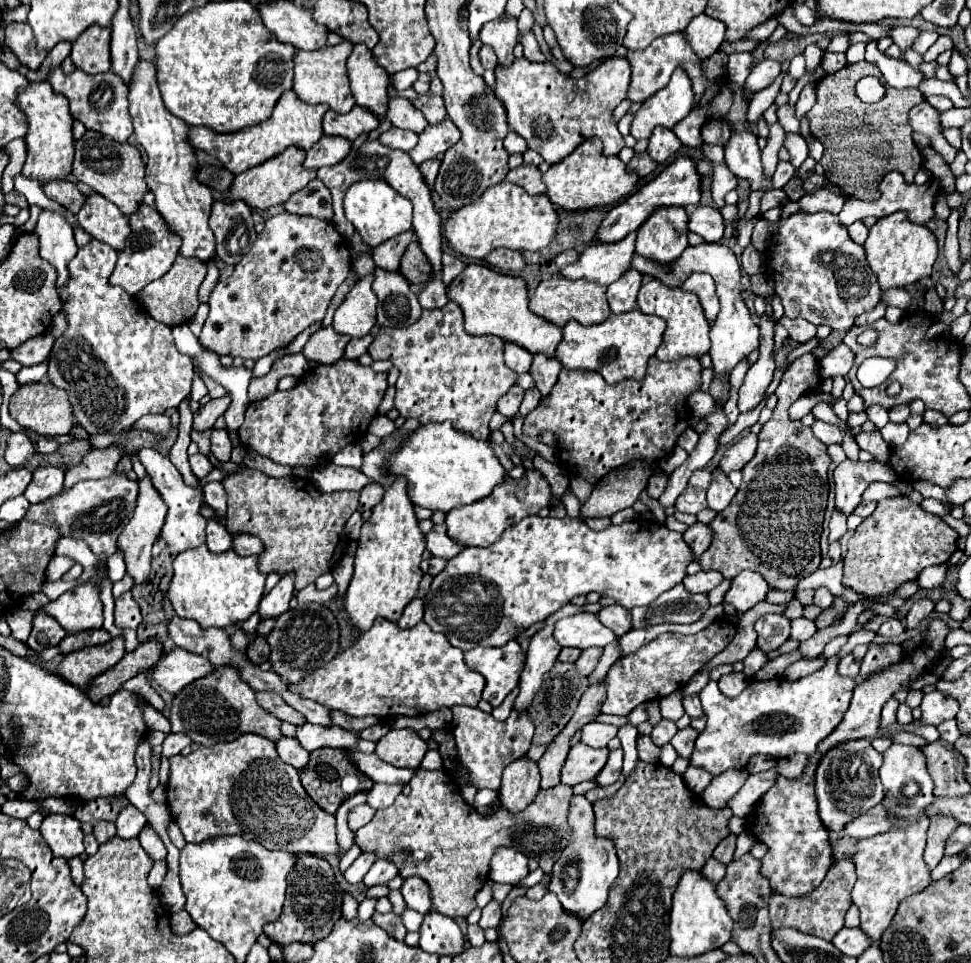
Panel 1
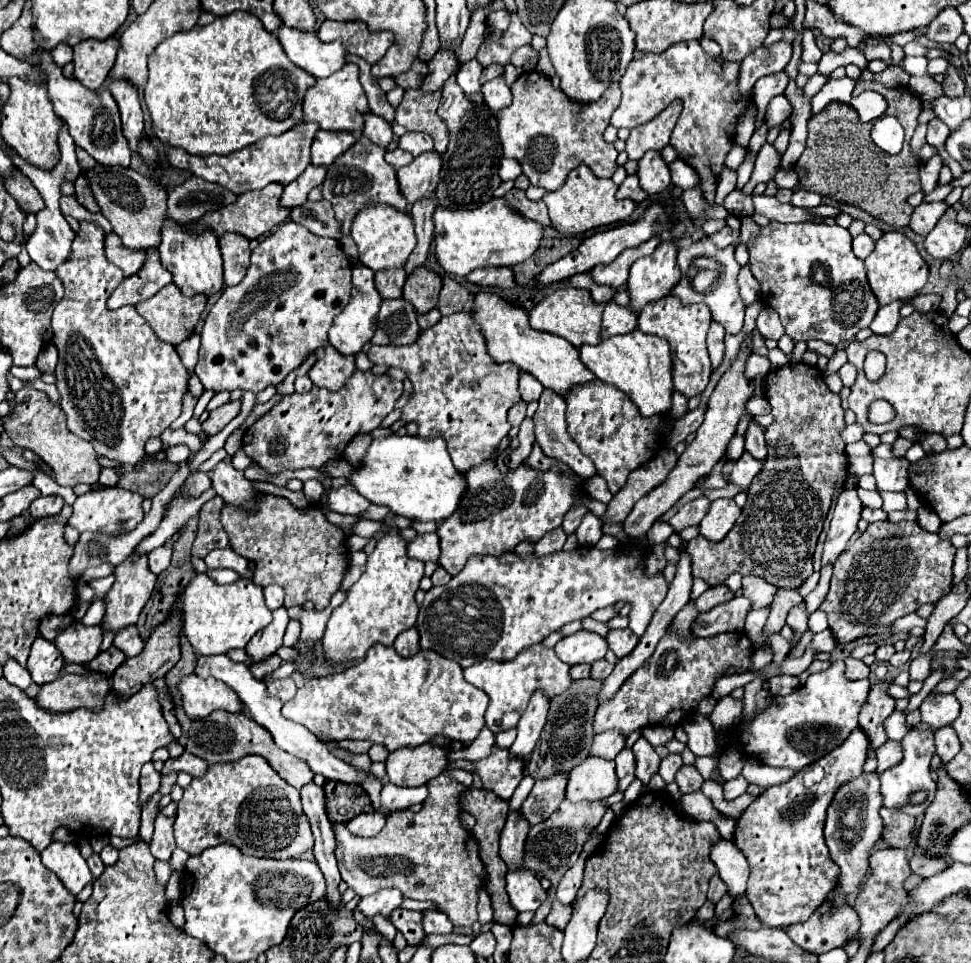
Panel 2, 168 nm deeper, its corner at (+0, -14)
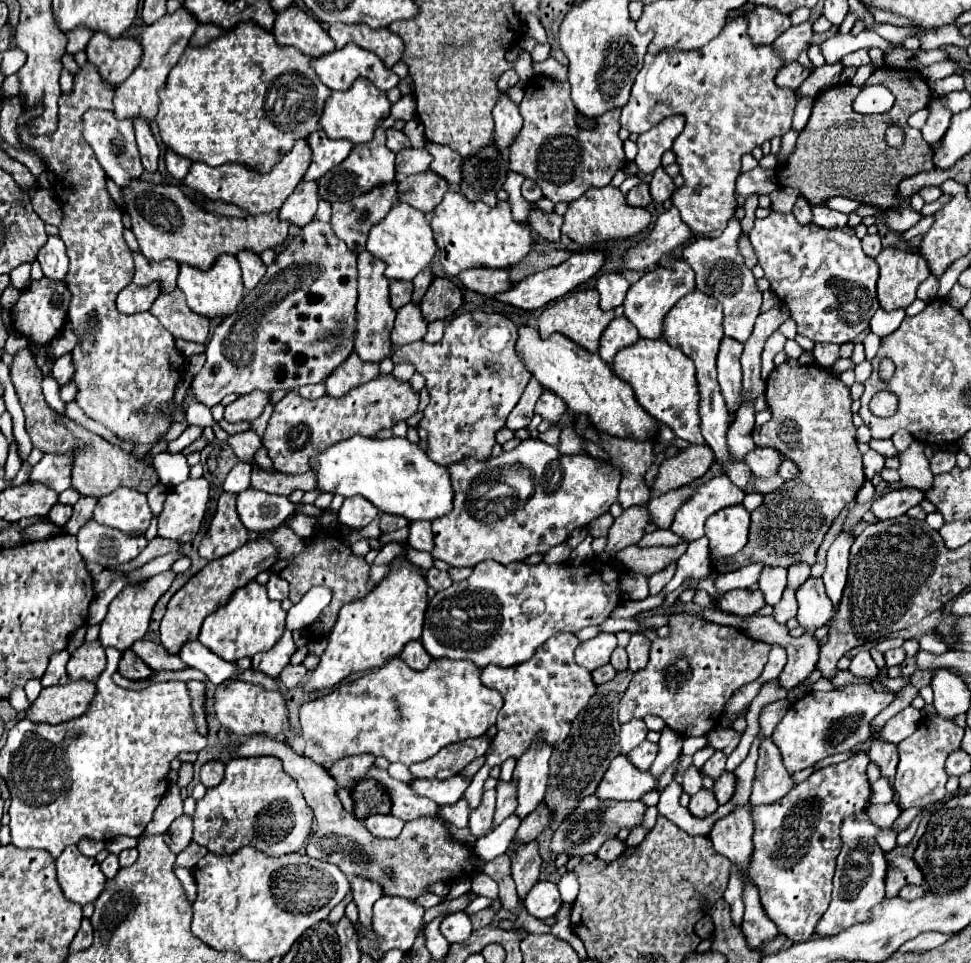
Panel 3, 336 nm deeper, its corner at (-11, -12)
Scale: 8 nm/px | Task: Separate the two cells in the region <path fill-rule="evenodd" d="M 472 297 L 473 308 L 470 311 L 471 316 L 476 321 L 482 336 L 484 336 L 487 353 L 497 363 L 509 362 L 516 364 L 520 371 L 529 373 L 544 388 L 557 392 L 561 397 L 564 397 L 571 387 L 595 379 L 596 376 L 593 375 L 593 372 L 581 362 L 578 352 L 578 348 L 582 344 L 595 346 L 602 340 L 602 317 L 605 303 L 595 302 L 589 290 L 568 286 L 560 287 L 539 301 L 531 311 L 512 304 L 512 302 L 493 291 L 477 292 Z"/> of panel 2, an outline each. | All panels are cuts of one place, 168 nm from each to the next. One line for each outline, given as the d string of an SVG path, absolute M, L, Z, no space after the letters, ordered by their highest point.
M563 286L539 301L528 315L531 328L561 336L578 349L582 344L595 346L601 342L604 307L605 303L593 300L589 290Z
M493 291L475 293L471 316L486 343L487 353L497 363L516 364L520 371L529 373L544 388L564 397L571 387L595 379L593 372L581 362L578 349L565 338L531 328L528 310L512 304Z

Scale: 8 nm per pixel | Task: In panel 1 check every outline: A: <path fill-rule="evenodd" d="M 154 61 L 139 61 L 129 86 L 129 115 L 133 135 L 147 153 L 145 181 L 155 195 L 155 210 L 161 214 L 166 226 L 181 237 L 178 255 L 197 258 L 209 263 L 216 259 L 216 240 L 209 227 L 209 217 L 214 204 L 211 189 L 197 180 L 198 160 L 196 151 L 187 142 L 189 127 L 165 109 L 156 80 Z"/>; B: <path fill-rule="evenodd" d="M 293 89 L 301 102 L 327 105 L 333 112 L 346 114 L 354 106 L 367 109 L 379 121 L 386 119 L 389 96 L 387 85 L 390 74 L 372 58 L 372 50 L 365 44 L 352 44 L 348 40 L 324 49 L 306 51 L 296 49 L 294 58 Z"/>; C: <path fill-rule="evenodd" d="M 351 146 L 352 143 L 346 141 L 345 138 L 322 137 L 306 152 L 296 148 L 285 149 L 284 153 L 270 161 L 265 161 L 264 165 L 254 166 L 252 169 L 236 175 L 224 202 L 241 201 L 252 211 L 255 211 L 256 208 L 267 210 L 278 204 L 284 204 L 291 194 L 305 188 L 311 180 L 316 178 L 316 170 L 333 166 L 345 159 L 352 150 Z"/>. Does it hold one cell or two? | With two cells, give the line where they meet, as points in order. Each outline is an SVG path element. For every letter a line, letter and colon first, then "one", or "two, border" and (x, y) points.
A: one
B: two, border (353, 45), (345, 67), (350, 92), (356, 105)
C: two, border (305, 152), (301, 164), (305, 168), (315, 170)

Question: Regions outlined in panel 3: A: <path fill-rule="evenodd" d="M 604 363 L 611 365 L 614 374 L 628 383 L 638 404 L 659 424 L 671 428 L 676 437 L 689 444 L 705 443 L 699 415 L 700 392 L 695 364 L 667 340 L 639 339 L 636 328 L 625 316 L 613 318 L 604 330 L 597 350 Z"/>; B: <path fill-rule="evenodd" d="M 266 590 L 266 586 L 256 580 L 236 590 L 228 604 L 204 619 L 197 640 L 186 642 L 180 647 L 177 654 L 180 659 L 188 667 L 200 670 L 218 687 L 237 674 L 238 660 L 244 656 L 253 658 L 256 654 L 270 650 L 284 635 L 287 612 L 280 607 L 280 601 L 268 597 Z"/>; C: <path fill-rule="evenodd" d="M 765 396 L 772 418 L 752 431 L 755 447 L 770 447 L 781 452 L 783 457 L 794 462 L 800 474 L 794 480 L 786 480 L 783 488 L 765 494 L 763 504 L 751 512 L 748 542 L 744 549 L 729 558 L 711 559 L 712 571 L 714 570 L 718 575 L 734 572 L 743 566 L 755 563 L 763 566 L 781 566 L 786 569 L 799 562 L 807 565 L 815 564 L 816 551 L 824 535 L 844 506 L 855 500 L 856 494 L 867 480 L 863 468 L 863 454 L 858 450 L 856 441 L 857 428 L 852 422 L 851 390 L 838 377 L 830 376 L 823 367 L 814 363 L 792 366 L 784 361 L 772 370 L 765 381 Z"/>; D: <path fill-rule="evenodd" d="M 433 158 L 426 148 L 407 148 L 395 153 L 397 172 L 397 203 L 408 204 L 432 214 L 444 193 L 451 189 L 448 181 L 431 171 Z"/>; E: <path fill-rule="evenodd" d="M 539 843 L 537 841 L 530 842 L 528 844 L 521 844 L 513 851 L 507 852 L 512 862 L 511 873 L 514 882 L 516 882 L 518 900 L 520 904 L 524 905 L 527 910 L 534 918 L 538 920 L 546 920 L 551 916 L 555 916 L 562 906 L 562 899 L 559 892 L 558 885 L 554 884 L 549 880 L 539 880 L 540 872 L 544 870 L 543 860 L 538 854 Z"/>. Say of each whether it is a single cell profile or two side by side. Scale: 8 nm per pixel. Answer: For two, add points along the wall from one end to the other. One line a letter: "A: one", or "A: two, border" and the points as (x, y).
A: two, border (639, 339), (631, 345), (624, 347), (614, 357), (611, 365)
B: two, border (197, 638), (205, 647), (219, 657), (235, 663)
C: one
D: two, border (430, 171), (414, 174), (398, 178)
E: two, border (539, 880), (530, 888), (523, 900), (523, 904)

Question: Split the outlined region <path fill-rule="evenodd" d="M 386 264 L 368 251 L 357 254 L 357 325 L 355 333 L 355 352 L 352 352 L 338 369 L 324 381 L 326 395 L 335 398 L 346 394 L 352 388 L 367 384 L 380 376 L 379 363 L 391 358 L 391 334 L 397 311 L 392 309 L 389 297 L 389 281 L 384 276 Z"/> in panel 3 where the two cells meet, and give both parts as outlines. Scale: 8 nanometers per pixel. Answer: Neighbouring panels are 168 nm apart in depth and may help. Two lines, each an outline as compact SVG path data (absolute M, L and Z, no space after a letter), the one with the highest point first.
M368 251L357 254L357 325L355 333L355 352L361 360L379 364L391 358L391 334L397 311L392 309L389 297L389 281L384 276L386 264Z
M352 352L324 381L326 395L340 398L352 388L371 382L380 374L379 364L364 362L356 352Z

